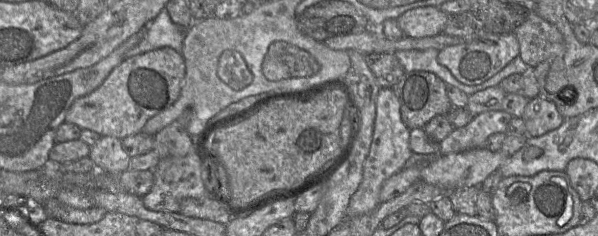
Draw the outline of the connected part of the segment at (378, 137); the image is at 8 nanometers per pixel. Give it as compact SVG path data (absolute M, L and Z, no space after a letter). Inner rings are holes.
M382 87L376 99L376 116L370 151L363 165L361 183L350 198L346 219L368 214L381 203L380 191L384 181L404 169L412 154L418 154L410 149L409 139L410 129L401 119L399 100L393 88Z

